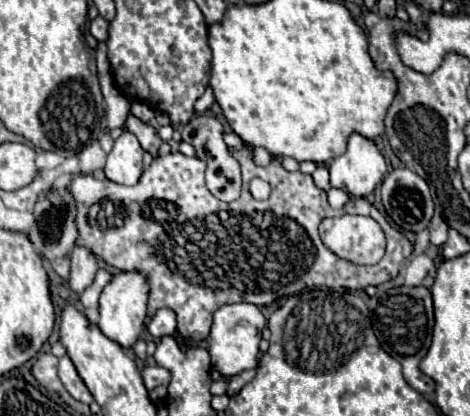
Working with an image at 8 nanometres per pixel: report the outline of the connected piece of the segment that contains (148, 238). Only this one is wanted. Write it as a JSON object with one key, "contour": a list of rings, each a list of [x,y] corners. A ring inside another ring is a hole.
{"contour":[[[244,146],[240,150],[229,148],[232,156],[240,161],[242,175],[242,195],[234,203],[222,203],[218,201],[208,189],[204,181],[204,161],[198,157],[186,157],[180,151],[168,153],[164,157],[156,157],[148,169],[144,169],[138,185],[126,187],[118,185],[112,181],[98,181],[92,175],[80,175],[70,183],[70,193],[74,195],[78,203],[78,241],[76,245],[86,245],[92,249],[94,255],[102,257],[108,265],[120,269],[120,271],[132,271],[140,269],[148,275],[148,281],[152,285],[150,301],[148,301],[148,317],[154,317],[154,313],[162,307],[168,307],[176,313],[178,321],[178,333],[184,337],[190,337],[192,341],[200,343],[210,335],[210,323],[212,323],[212,313],[226,305],[226,303],[254,303],[258,307],[266,307],[274,303],[276,299],[298,295],[304,287],[328,287],[334,291],[360,291],[366,289],[368,285],[380,285],[398,275],[400,263],[410,257],[412,245],[410,241],[392,229],[382,213],[368,203],[365,198],[350,197],[349,201],[340,211],[332,211],[326,193],[318,187],[314,187],[314,181],[310,175],[304,175],[300,171],[290,173],[286,171],[278,159],[272,159],[268,167],[258,167],[252,161],[252,149]],[[252,177],[262,177],[270,183],[272,195],[268,201],[256,201],[248,193],[248,183]],[[96,203],[106,203],[104,209],[104,219],[98,219],[96,223],[86,221],[86,213],[90,213],[92,205]],[[336,215],[370,215],[376,219],[386,233],[388,247],[386,255],[380,259],[376,265],[354,265],[350,261],[340,259],[332,251],[328,251],[320,237],[318,237],[318,225],[324,217],[336,217]]]}

